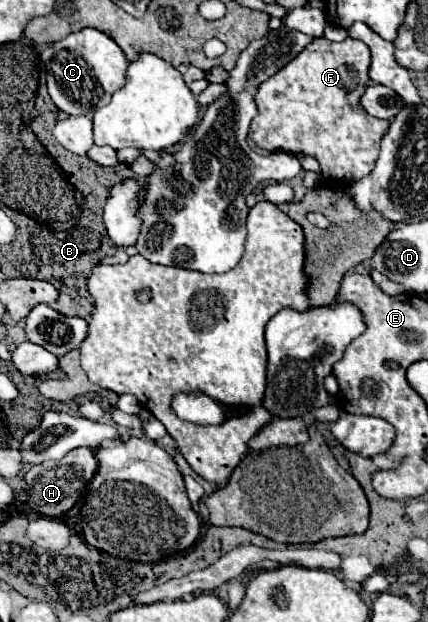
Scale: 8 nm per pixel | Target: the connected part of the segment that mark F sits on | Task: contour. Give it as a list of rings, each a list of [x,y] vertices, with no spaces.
[[[326,37],[314,39],[282,71],[278,71],[274,77],[270,77],[258,87],[256,95],[258,115],[252,119],[248,135],[256,141],[256,145],[270,151],[306,153],[316,157],[324,179],[338,183],[340,181],[352,183],[366,177],[370,169],[374,169],[374,161],[378,159],[378,145],[380,139],[386,135],[388,121],[370,117],[358,105],[358,97],[362,95],[362,91],[354,91],[354,83],[358,87],[366,87],[364,63],[366,63],[366,45],[362,41],[356,41],[352,37],[346,37],[340,43],[332,43]]]

